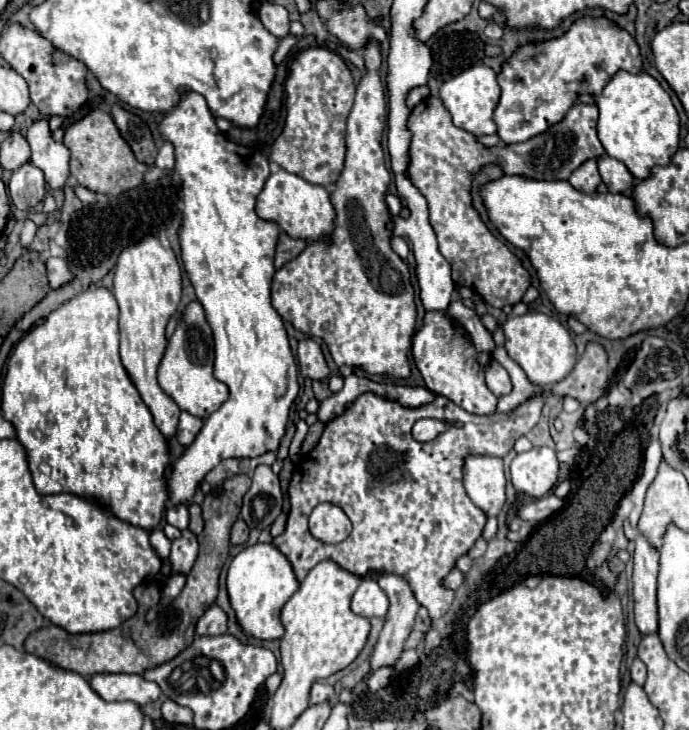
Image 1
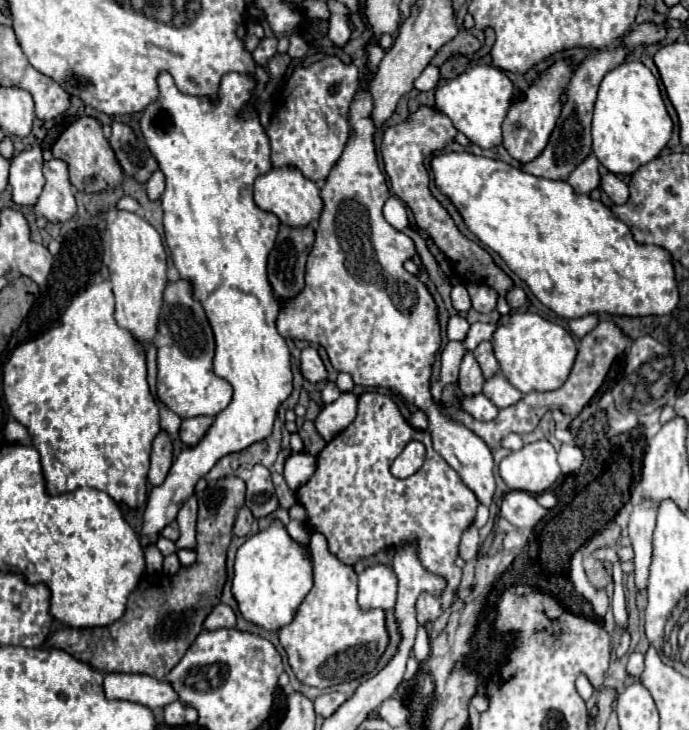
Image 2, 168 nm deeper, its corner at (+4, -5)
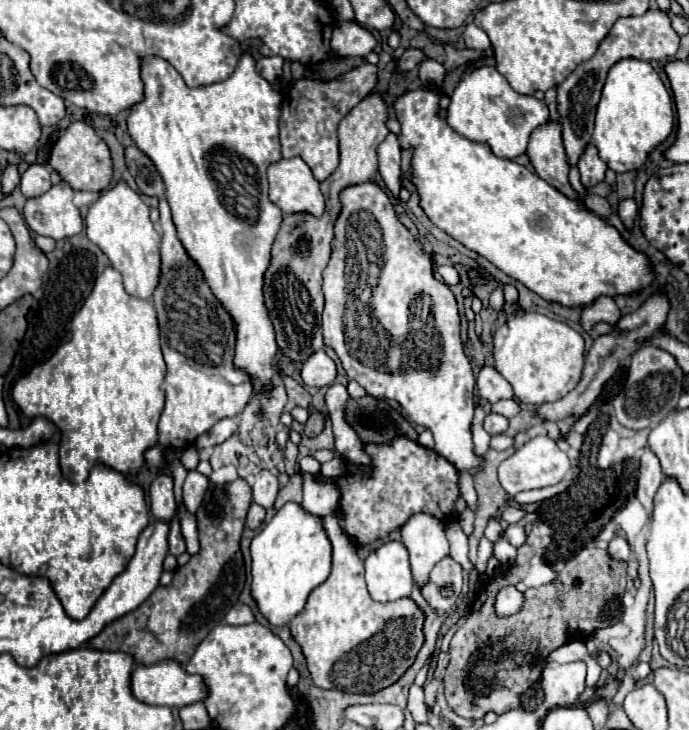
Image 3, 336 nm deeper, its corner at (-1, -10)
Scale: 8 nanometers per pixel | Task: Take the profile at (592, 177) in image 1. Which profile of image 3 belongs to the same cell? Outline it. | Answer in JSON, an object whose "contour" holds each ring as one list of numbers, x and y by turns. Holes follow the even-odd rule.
{"contour":[[588,143,578,159,578,169,580,169,580,177,582,177,582,185,584,187,592,187,598,185,600,181,604,181,604,171,608,169,606,163,598,157,598,151,594,147,594,143]]}

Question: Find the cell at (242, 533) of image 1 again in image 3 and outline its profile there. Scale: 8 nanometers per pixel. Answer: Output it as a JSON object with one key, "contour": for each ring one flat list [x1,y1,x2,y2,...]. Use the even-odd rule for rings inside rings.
{"contour":[[252,503,250,511,248,511,246,527,250,527,250,529,258,529,258,527,260,527,260,523,264,521,264,517,266,517,266,509,264,509,264,507,258,507,256,503]]}

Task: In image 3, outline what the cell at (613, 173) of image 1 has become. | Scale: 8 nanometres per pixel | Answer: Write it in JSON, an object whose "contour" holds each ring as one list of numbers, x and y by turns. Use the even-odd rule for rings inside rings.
{"contour":[[624,199,620,205,618,205,618,215,624,223,626,229,632,229,634,227,634,221,636,221,636,213,638,213,638,207,634,203,634,199]]}

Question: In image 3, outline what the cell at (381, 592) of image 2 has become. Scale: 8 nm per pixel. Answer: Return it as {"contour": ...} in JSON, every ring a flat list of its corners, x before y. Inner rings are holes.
{"contour":[[400,539,386,541,374,549,364,565,368,591,374,601,396,601,412,593,414,577,410,571,410,555]]}

